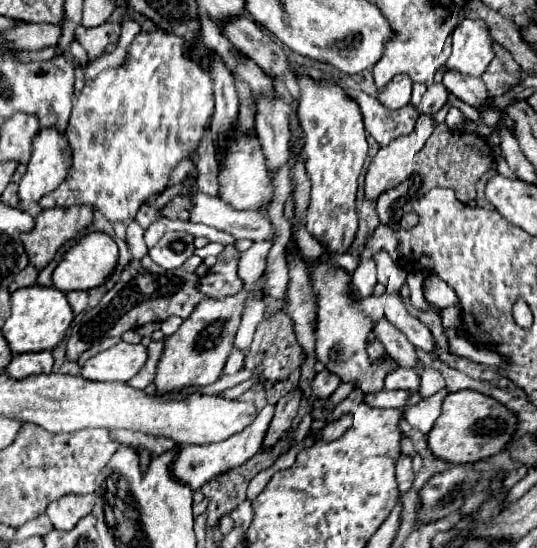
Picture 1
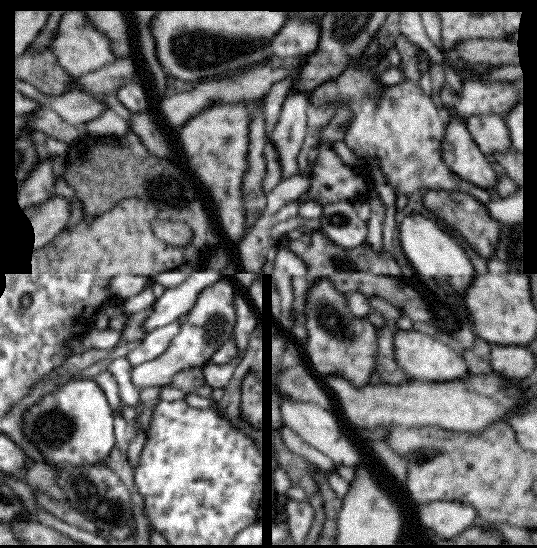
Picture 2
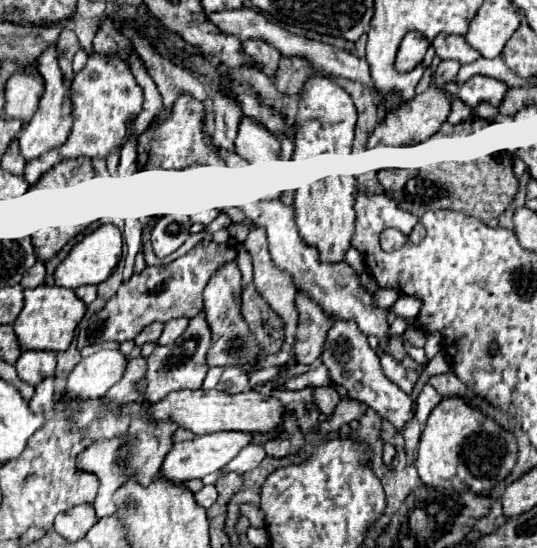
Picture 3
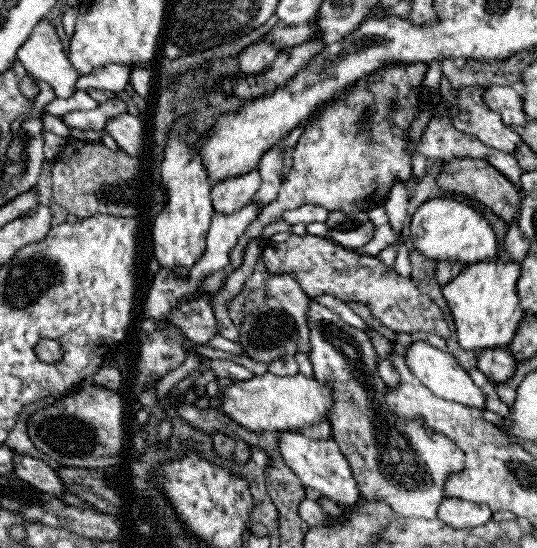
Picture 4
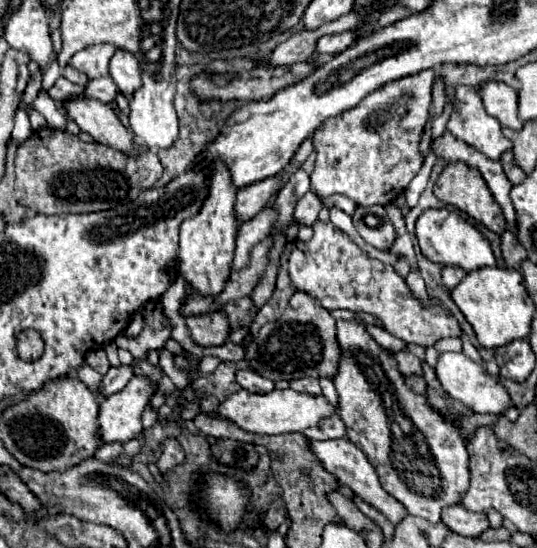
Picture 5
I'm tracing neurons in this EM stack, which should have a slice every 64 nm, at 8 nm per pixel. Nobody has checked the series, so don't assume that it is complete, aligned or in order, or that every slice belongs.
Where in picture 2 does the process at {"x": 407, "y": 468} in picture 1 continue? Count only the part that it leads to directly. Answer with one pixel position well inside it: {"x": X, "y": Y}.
{"x": 134, "y": 447}

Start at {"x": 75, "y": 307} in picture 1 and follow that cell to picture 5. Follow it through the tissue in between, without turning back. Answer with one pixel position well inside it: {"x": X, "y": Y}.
{"x": 452, "y": 276}

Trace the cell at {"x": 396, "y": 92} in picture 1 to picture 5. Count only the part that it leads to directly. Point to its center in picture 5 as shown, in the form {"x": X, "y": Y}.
{"x": 123, "y": 69}

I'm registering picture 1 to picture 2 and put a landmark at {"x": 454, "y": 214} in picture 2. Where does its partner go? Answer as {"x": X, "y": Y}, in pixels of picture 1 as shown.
{"x": 66, "y": 225}

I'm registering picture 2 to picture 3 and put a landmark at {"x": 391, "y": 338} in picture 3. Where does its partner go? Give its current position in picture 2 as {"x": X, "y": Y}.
{"x": 158, "y": 319}

